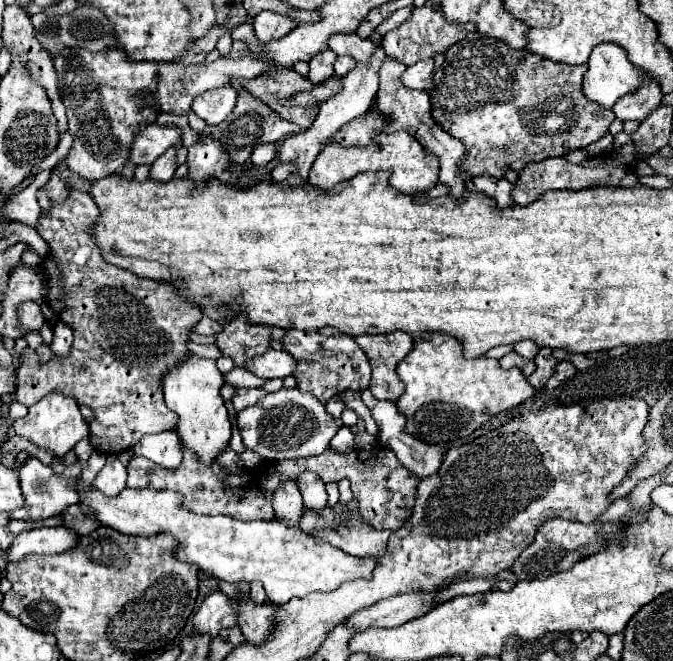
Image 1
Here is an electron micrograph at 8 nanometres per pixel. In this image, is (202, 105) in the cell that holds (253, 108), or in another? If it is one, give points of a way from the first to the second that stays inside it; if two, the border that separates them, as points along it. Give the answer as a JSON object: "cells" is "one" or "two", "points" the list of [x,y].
{"cells":"two","points":[[208,126],[216,127],[223,124],[223,121],[226,121],[226,118],[230,116],[237,104],[238,91]]}

